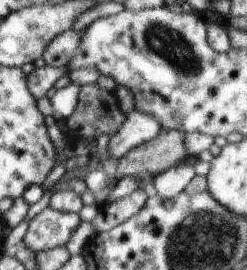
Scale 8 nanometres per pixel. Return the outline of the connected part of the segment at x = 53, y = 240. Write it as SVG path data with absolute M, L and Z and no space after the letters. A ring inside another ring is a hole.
M46 207L30 221L23 243L35 254L65 246L80 221L79 214Z

